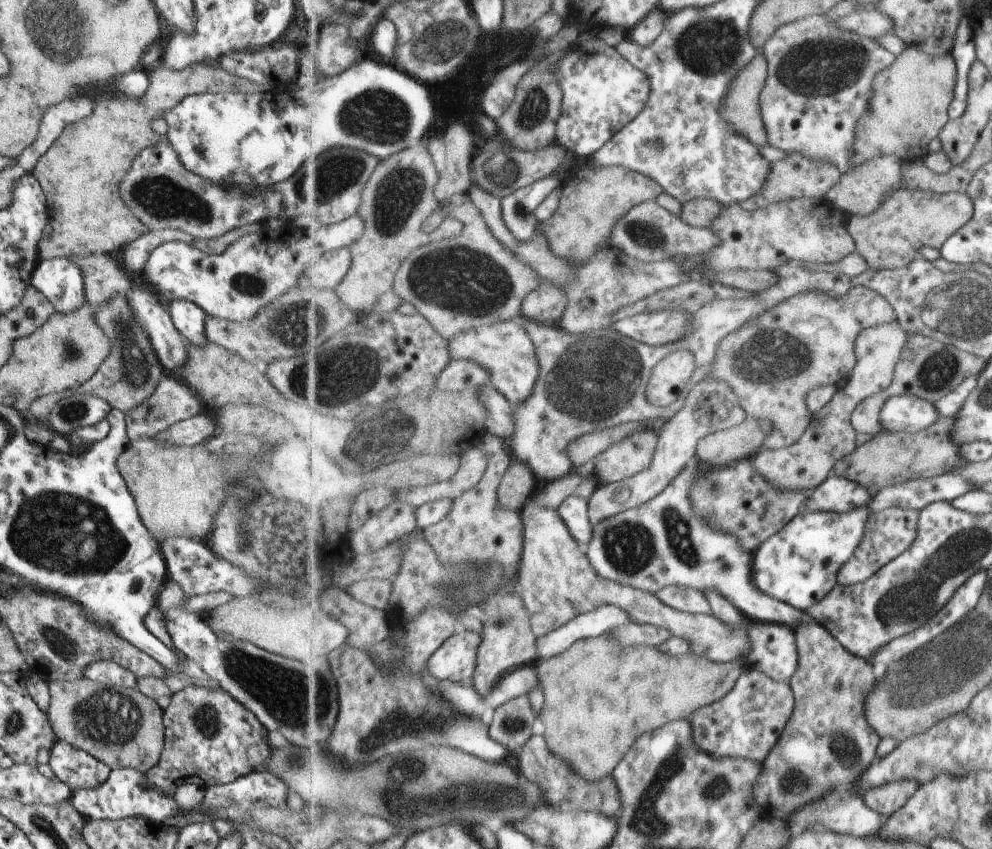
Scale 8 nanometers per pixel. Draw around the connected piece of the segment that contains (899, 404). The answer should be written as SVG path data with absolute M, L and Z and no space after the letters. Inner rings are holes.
M915 395L890 398L881 408L881 424L891 432L921 432L940 418L933 403Z

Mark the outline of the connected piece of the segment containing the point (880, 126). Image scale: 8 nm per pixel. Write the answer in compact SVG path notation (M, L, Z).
M911 46L899 53L894 63L881 71L872 84L874 95L870 107L856 124L852 156L854 164L860 165L866 161L867 150L901 155L899 150L911 152L917 146L921 148L925 138L931 142L939 137L942 128L951 119L949 110L954 99L957 77L958 67L951 53L935 56Z

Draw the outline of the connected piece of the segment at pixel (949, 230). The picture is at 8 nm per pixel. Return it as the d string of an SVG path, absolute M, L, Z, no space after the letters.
M903 189L885 201L877 212L845 219L845 227L855 240L855 252L870 269L898 269L910 265L923 246L940 248L973 218L973 200L967 193L935 193Z

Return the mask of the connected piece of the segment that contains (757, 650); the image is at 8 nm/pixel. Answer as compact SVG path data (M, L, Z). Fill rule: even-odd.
M749 620L748 637L751 641L751 648L748 655L743 658L748 668L757 669L759 672L770 676L773 680L779 682L790 682L791 677L798 670L799 653L795 630L789 625L781 623L770 623L767 621Z

